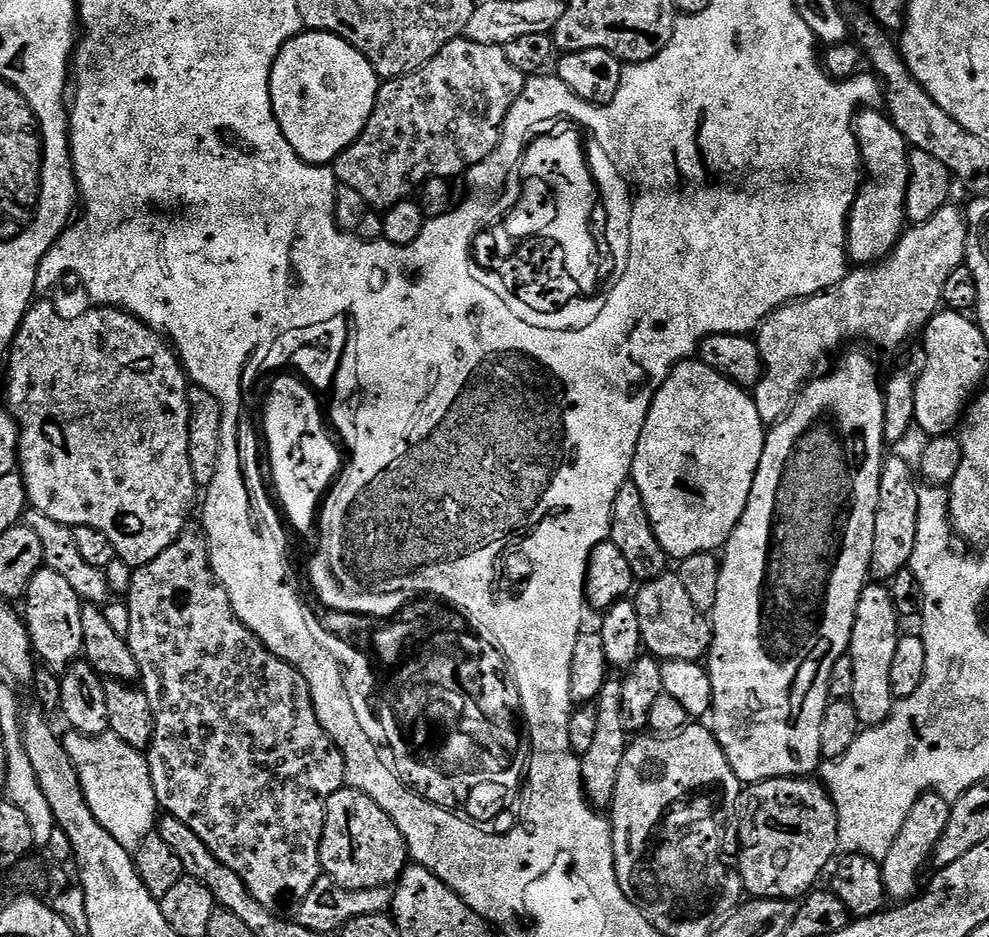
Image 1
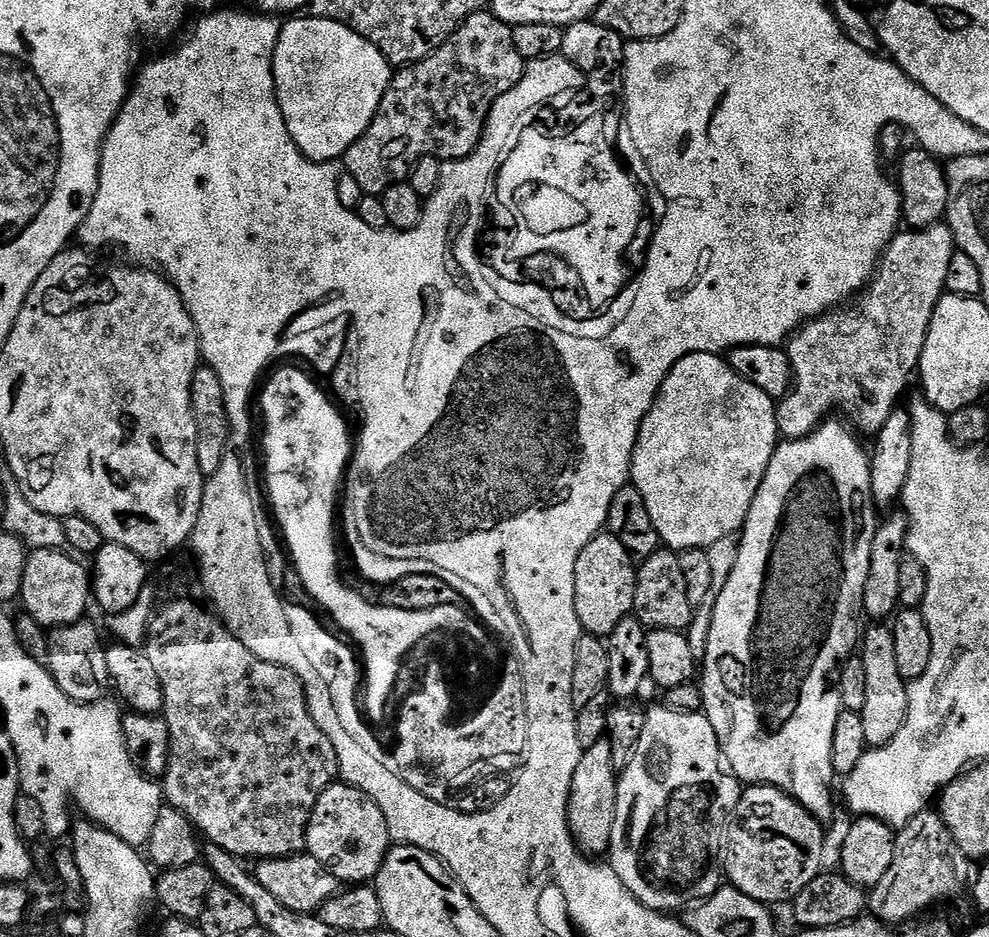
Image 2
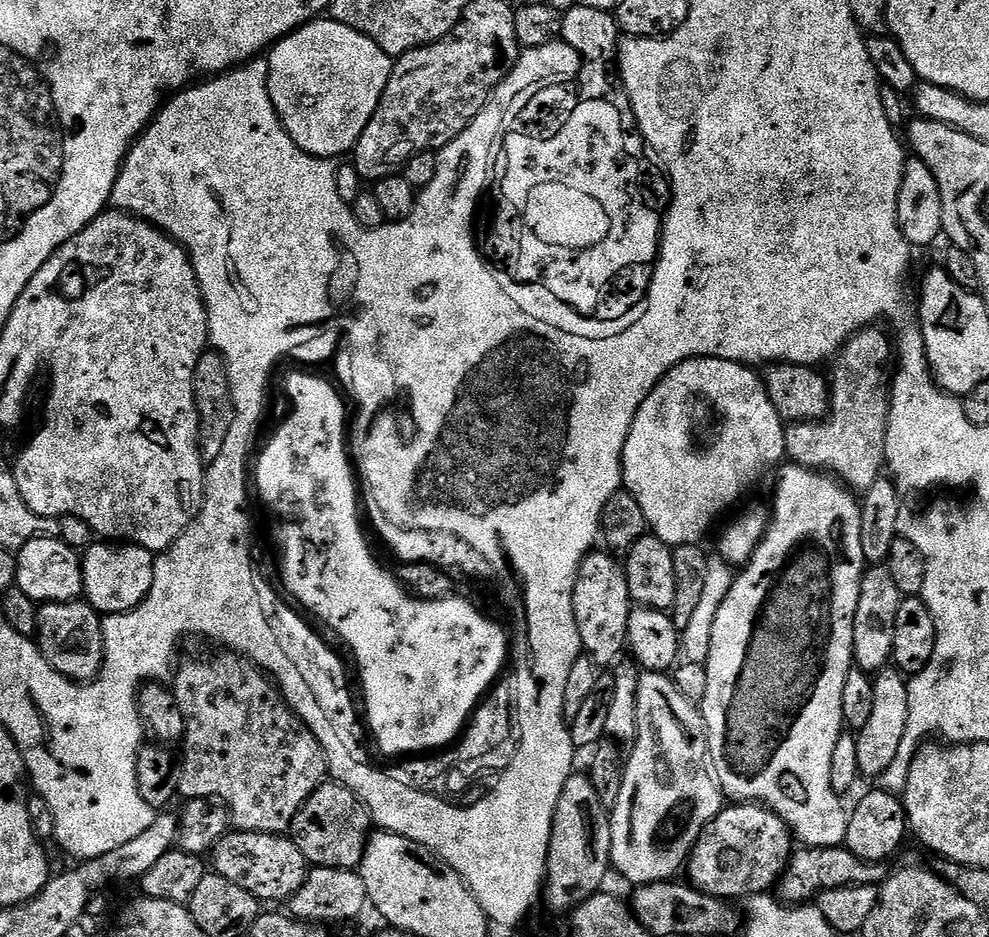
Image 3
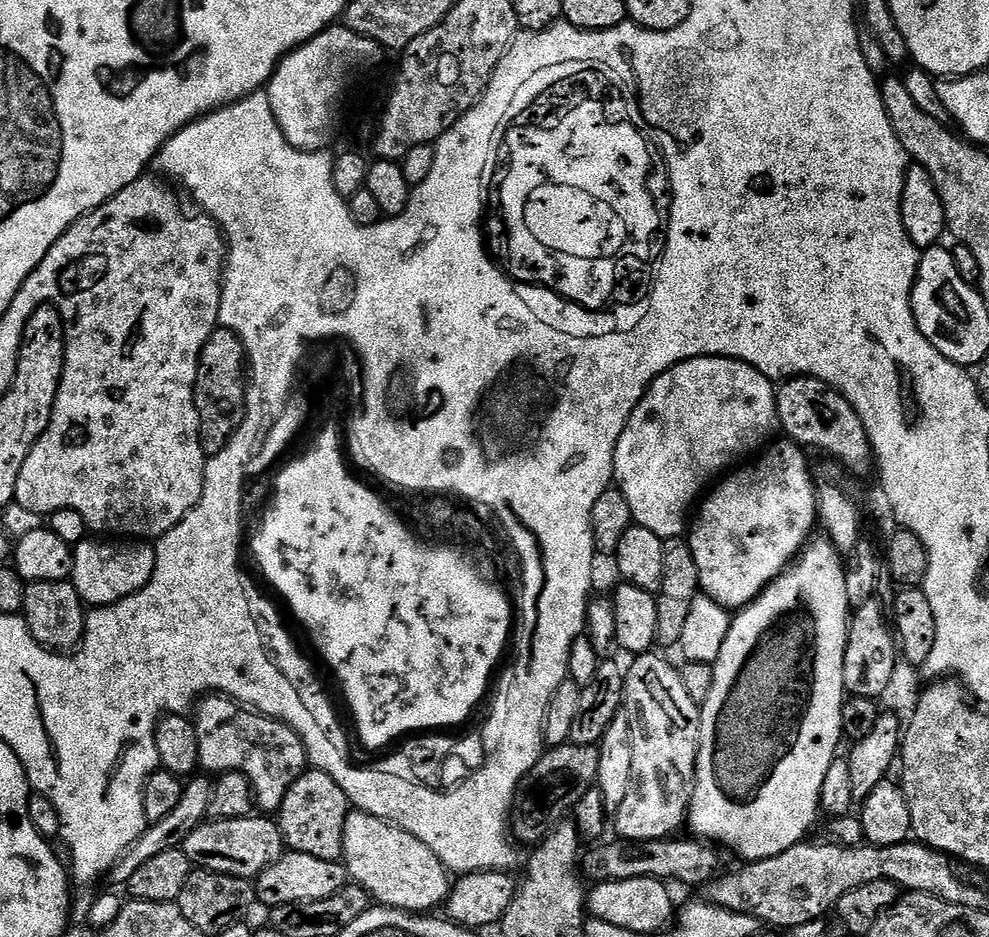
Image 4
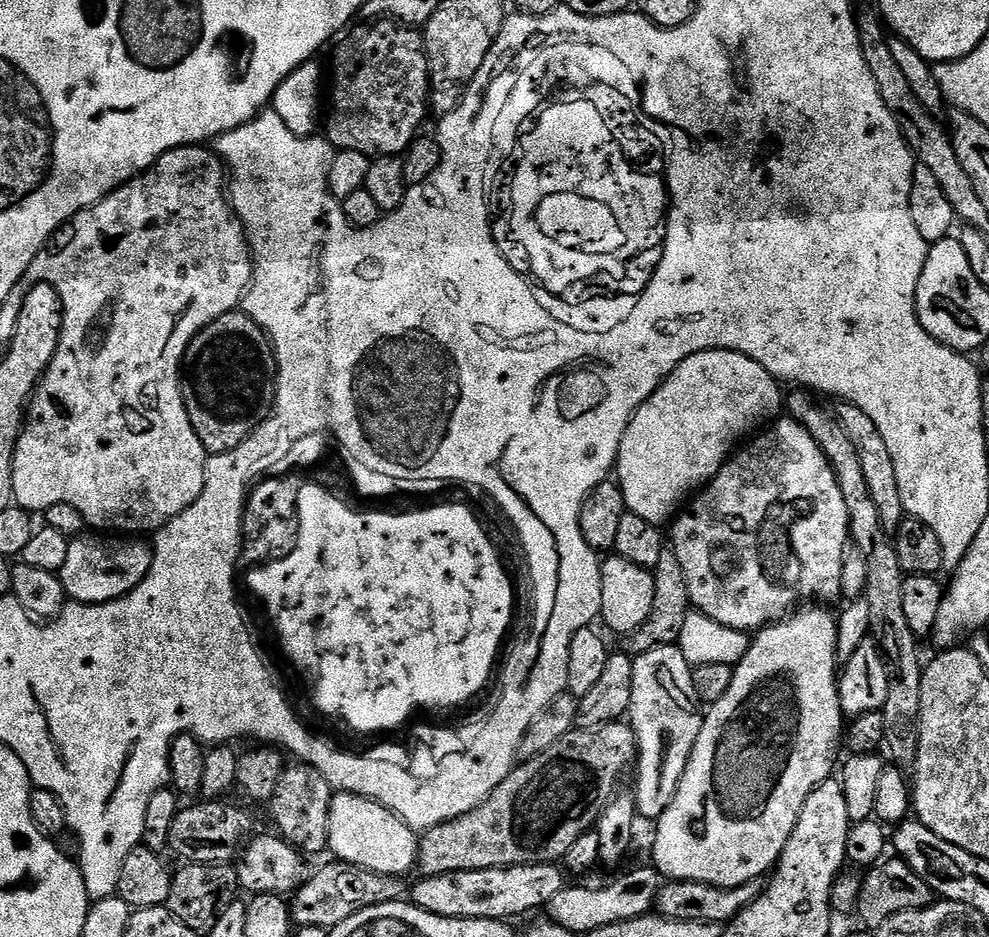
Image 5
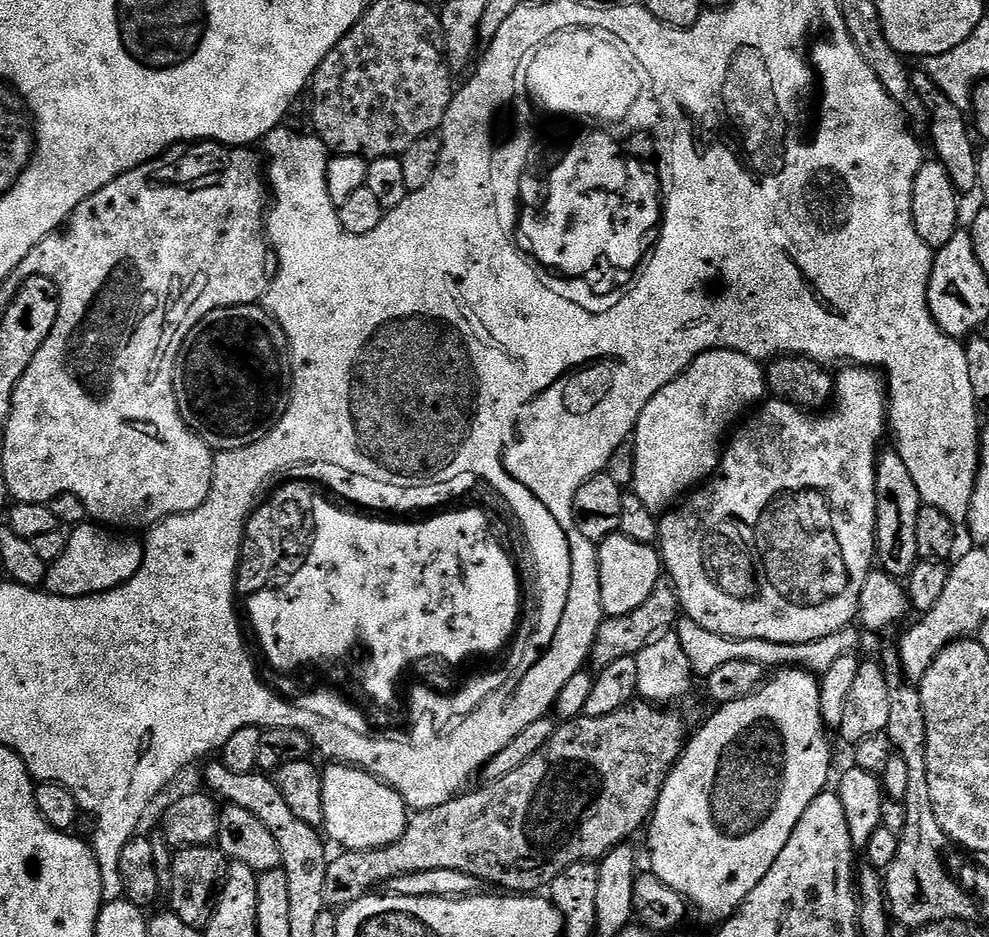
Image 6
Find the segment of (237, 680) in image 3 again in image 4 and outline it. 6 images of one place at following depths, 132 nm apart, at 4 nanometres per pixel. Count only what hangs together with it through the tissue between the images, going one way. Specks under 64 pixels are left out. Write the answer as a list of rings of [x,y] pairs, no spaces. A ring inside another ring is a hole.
[[[209,694],[197,703],[194,709],[194,723],[196,725],[196,745],[198,746],[199,767],[208,774],[222,772],[241,772],[252,787],[254,804],[261,813],[279,813],[286,792],[303,772],[309,771],[310,765],[306,746],[302,746],[302,738],[290,730],[282,722],[264,716],[260,712],[246,710],[244,705],[237,704],[235,700],[219,694]]]

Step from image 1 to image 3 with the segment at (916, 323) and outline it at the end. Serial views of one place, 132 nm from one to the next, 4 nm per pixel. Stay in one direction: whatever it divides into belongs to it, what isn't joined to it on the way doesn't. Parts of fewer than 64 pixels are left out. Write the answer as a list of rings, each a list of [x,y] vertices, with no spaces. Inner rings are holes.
[[[876,326],[863,328],[861,332],[857,332],[856,335],[844,343],[843,348],[836,353],[834,359],[831,361],[831,408],[828,411],[828,415],[818,420],[807,420],[804,424],[788,424],[784,430],[784,454],[793,465],[802,468],[815,468],[825,474],[831,474],[845,488],[856,494],[863,494],[870,490],[874,486],[874,482],[881,480],[886,472],[886,430],[888,429],[888,415],[890,414],[890,368],[888,372],[888,363],[893,363],[894,360],[894,340],[891,335],[887,336],[886,333],[879,332],[880,330]]]

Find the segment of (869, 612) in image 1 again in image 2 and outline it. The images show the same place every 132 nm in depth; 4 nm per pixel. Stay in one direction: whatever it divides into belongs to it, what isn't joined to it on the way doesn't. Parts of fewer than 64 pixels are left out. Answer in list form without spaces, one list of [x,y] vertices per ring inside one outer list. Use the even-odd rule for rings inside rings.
[[[872,626],[869,632],[867,629],[858,655],[866,666],[866,706],[862,706],[860,711],[862,727],[868,747],[881,748],[894,738],[894,734],[898,734],[898,730],[902,730],[908,717],[908,684],[902,674],[898,674],[891,627]]]

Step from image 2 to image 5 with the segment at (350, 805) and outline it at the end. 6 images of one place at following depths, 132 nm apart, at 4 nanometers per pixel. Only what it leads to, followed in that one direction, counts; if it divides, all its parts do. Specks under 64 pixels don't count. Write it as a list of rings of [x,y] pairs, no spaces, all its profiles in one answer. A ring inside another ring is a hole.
[[[299,762],[293,765],[293,768],[292,765],[285,767],[278,782],[278,790],[274,790],[270,801],[272,820],[277,828],[275,831],[301,854],[325,851],[328,848],[330,802],[334,789],[326,782],[326,778],[322,778],[322,774],[310,765]]]

